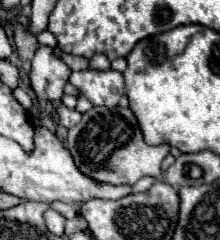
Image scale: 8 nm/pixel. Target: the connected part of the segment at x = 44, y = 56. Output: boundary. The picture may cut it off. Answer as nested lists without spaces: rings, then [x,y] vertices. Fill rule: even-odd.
[[[40,45],[38,53],[32,59],[32,69],[30,69],[30,85],[36,97],[48,101],[60,101],[68,75],[70,69],[62,59],[54,57],[52,47]]]

